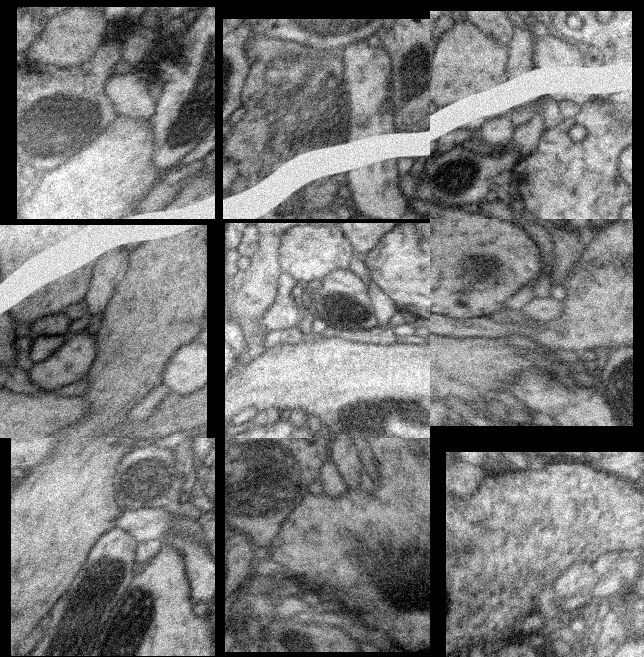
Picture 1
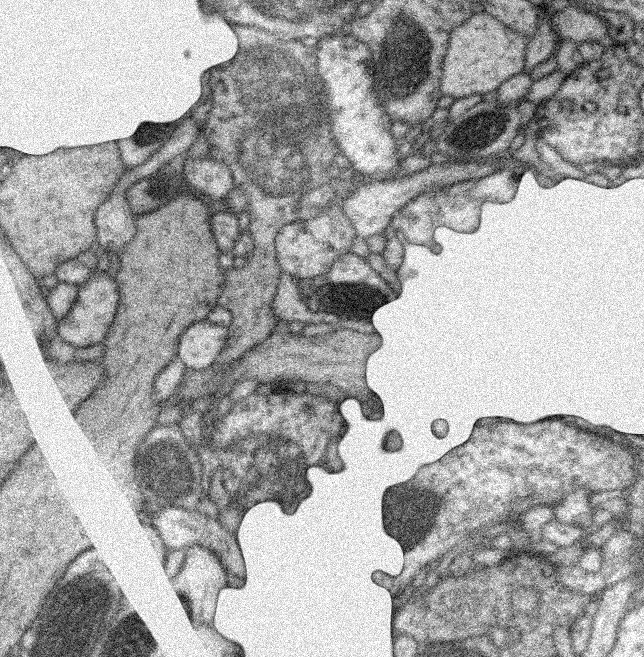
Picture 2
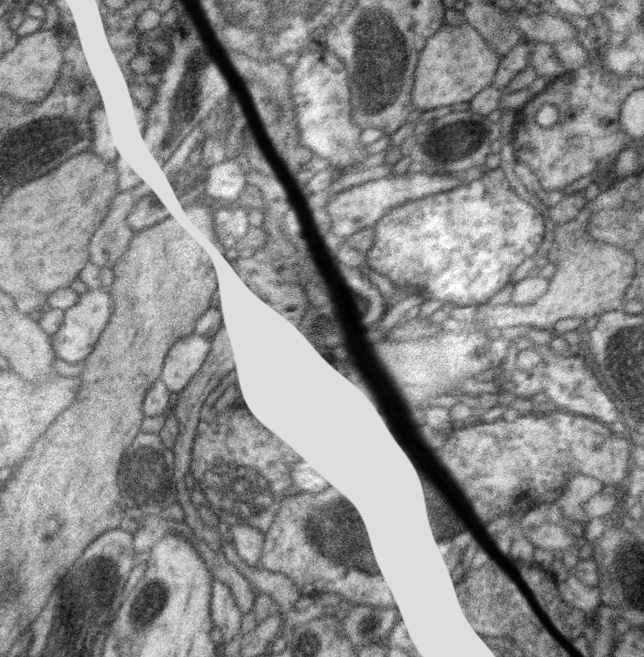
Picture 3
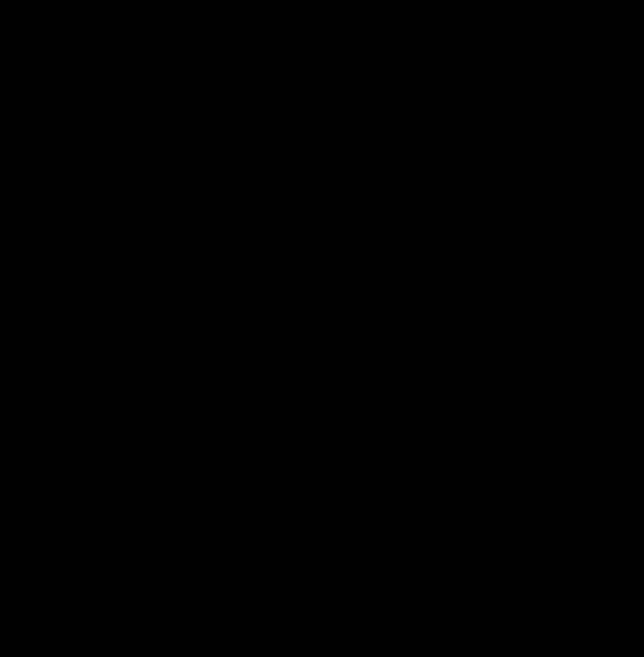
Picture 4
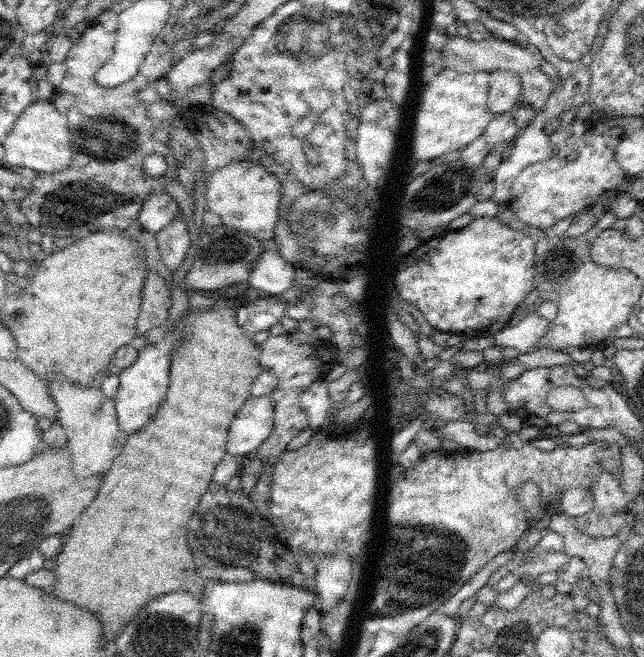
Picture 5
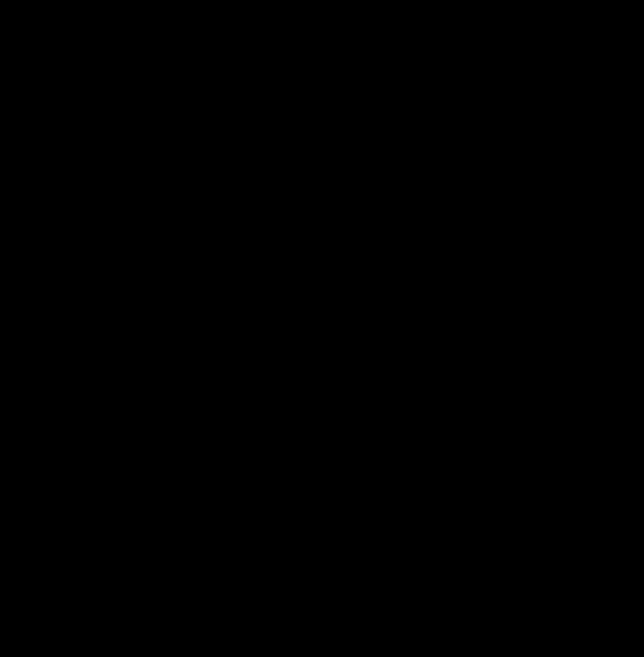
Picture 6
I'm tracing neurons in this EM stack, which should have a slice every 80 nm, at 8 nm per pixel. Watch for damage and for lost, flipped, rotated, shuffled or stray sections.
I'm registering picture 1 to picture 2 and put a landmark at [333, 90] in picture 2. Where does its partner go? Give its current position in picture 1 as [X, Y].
[350, 101]

